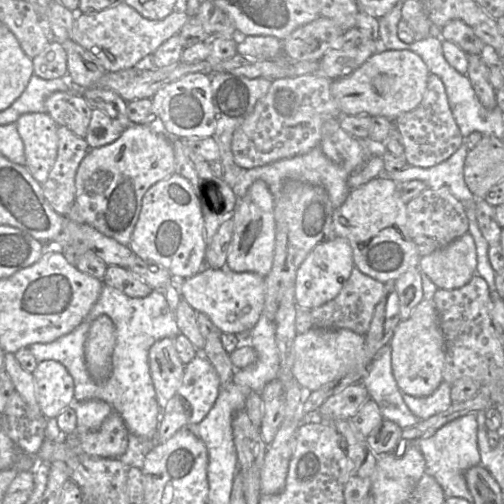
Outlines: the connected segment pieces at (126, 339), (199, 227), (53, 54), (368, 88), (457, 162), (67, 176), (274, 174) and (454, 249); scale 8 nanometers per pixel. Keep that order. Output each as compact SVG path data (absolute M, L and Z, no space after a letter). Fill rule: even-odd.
M103 285L96 303L74 330L53 342L34 343L27 348L38 363L54 360L67 369L74 381L74 402L103 400L120 414L131 434L152 439L160 421L160 407L150 374L149 350L155 342L165 338L174 340L180 334L175 313L163 292L153 290L144 298L132 298ZM101 315L107 315L114 323L116 343L112 353L111 373L104 381L97 382L87 370L84 346L92 322Z
M174 173L147 190L128 247L139 258L163 266L173 277L190 278L203 270L206 256L204 218L189 180Z
M54 40L32 62L34 75L42 79L53 80L67 76L67 52L63 44Z
M409 50L377 51L351 75L332 81L331 93L342 115L383 116L394 121L421 103L429 77L422 58Z
M462 144L447 160L435 166L429 168L408 166L401 171L385 173L385 177L397 184L420 180L431 189L448 189L462 202L476 202L477 198L464 180L464 161L470 150Z
M59 126L57 157L48 178L42 184L43 196L58 214L66 215L75 203L77 169L91 149L84 138Z
M316 146L305 154L284 158L261 167L243 169L233 190L237 198L240 199L246 195L256 180L263 180L276 200L286 181L298 180L323 187L327 191L332 205L337 208L345 201L351 190L347 182L349 175L350 173L332 162L325 156L321 148Z
M465 234L428 255L422 256L418 269L438 288L458 289L476 274L477 251L474 238Z

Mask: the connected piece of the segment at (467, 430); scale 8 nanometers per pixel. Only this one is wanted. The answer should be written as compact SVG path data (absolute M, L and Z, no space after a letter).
M474 414L459 417L441 427L433 436L424 439L417 446L422 452L426 467L425 474L430 475L442 485L454 488L463 499L472 503L464 473L471 467L480 465L480 452L477 443L478 423Z

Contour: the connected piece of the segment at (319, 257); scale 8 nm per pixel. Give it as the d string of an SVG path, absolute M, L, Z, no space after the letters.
M334 237L315 246L297 270L295 304L310 311L333 300L342 290L354 269L353 251L347 239Z

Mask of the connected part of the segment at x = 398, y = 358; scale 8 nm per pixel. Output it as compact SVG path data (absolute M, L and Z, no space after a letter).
M432 299L421 301L413 309L409 318L399 322L389 345L392 372L403 393L415 397L426 397L444 381L442 372L445 361L445 340Z

